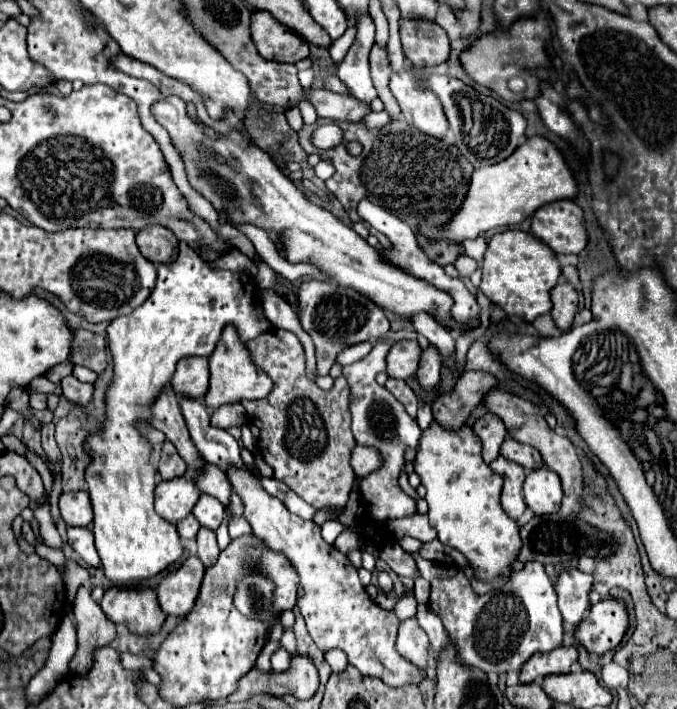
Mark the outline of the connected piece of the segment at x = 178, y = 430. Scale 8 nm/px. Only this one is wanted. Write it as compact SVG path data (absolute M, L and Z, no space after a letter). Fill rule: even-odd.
M168 383L156 397L156 401L152 401L150 405L150 425L160 429L168 441L172 441L180 453L180 457L186 461L188 469L196 469L202 467L202 459L200 453L194 449L192 439L188 437L188 429L184 425L184 417L180 413L178 401L176 401L176 393L172 393L172 385Z

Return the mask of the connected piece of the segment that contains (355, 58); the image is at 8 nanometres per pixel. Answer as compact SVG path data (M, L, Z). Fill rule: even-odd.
M364 17L364 21L358 23L356 41L352 43L346 57L338 65L340 79L356 95L356 99L362 99L368 105L372 103L372 99L376 99L376 89L372 85L368 71L368 55L372 45L374 45L374 23L370 17Z

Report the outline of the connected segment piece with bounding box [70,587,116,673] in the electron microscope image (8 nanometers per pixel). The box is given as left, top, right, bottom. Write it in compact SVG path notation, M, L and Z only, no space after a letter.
M80 587L74 599L74 617L78 649L70 661L70 669L74 673L88 673L92 667L94 649L106 647L116 639L116 625L108 621L102 607L90 597L86 587Z

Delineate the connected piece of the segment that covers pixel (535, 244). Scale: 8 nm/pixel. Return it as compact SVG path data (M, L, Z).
M504 231L496 233L488 243L482 261L480 291L508 315L518 315L522 321L532 323L536 317L550 313L550 289L558 283L560 273L562 265L556 253L540 239L524 231Z

